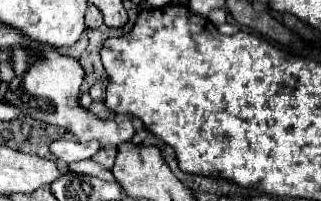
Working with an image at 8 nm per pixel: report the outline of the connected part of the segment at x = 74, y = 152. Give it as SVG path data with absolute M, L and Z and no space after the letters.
M58 139L50 145L50 151L64 163L74 163L74 161L84 161L84 159L92 159L98 151L102 149L102 145L98 145L98 141L90 141L86 145L78 143L78 141L70 141L70 139Z

